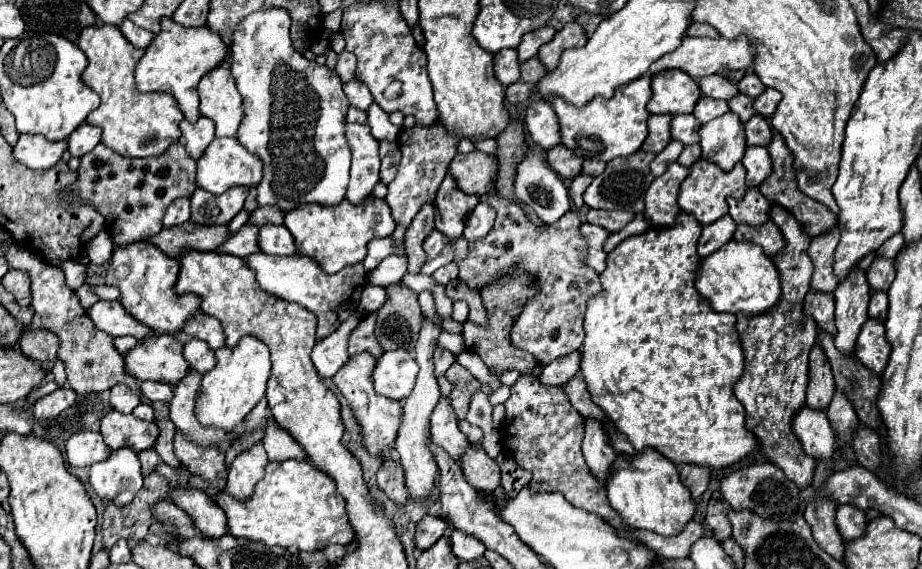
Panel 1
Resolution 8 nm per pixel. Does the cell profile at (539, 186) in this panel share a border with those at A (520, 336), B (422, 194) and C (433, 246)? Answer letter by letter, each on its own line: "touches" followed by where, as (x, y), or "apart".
A: touches (558, 219)
B: apart
C: apart

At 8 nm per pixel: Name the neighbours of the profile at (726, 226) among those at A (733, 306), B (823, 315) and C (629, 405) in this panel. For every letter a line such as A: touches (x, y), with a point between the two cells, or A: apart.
A: touches (717, 249)
B: apart
C: touches (697, 242)

